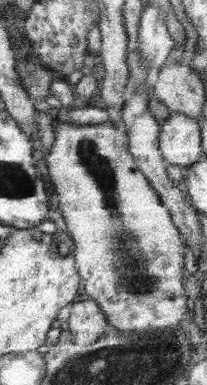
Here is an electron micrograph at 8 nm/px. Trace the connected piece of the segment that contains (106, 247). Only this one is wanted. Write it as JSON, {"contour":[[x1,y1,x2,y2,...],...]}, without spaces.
{"contour":[[57,119,53,123,55,141,48,151,45,158,49,178,51,180,54,192,58,196,59,212,65,220,67,231,76,243,77,268,80,276,85,282,85,292,88,298,96,300,103,308,104,314,111,327,122,332,153,332,162,331,165,328,176,328,187,318,188,314,188,296,184,290,184,260,186,260,186,250,180,236,179,228,174,224,170,209,163,203,159,192,152,186,143,169,141,169,135,157,130,152,130,137,127,132,122,132,118,128,114,128,111,123,103,123,96,125,78,126,72,121,66,119]]}

